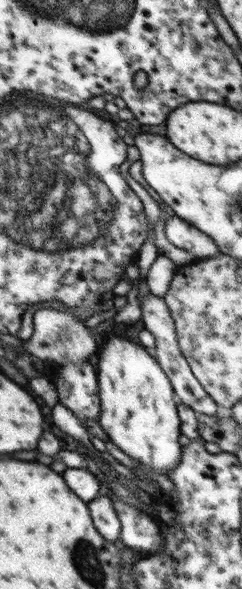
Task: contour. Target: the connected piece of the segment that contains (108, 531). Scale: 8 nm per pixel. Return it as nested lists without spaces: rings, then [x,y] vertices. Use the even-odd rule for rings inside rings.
[[[103,492],[87,503],[87,506],[94,528],[107,541],[116,542],[121,535],[121,523],[112,504],[112,498],[106,492]]]

